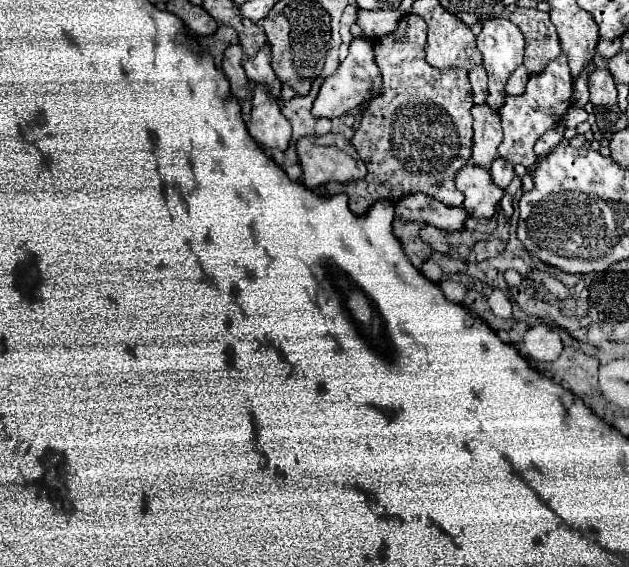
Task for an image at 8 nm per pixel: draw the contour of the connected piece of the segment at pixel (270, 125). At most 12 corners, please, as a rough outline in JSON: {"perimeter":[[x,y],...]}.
{"perimeter":[[256,85],[248,131],[286,151],[292,127],[268,85]]}

